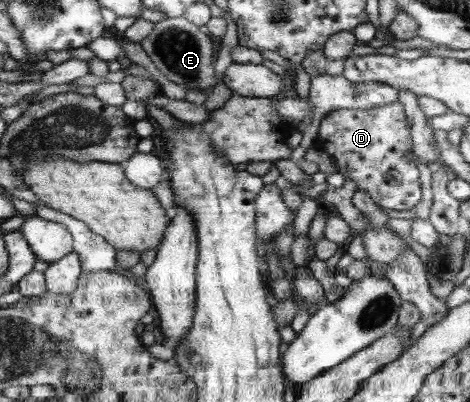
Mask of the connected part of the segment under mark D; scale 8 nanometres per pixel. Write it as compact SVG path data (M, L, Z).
M401 102L369 110L335 110L322 117L315 148L329 154L343 177L355 181L378 206L409 210L421 202L420 170L411 160L411 123Z

